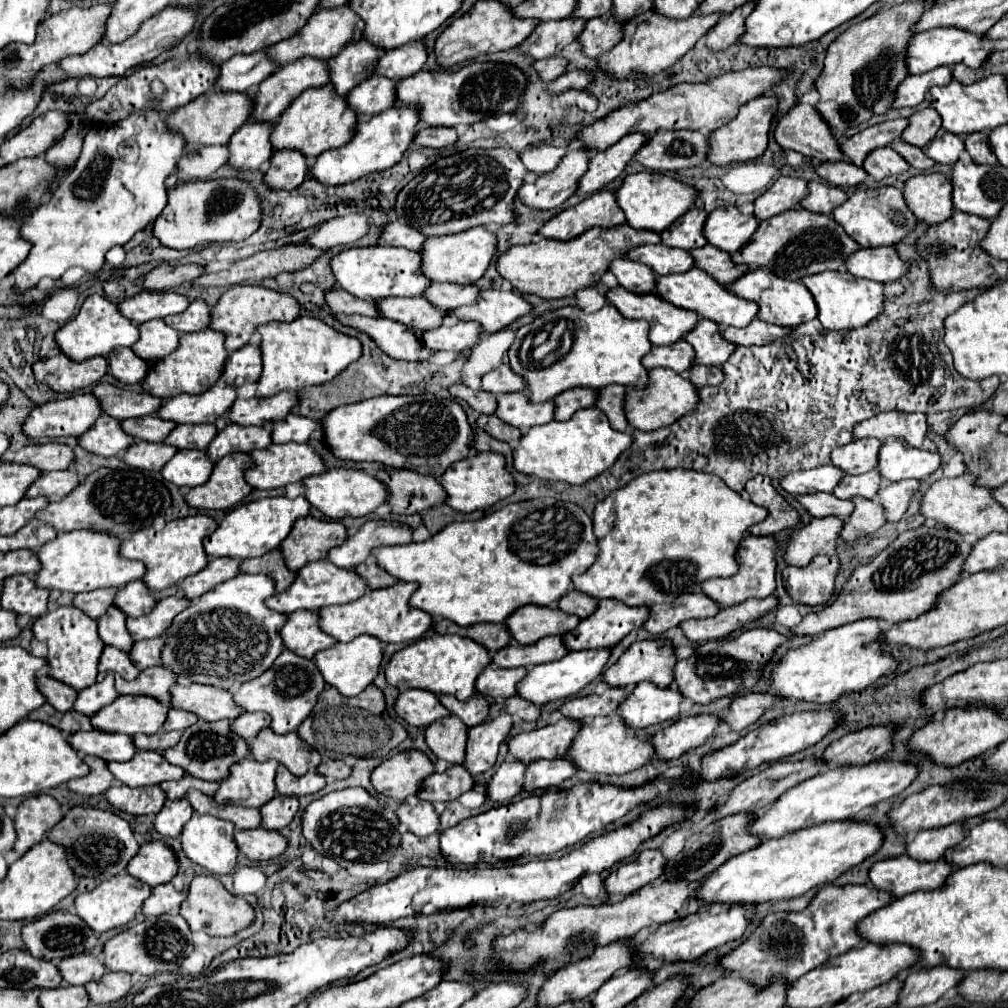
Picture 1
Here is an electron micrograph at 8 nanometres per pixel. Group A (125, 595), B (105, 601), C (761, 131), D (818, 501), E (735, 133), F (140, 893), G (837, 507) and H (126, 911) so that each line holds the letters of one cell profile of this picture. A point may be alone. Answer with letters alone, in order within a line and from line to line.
A
B
C E
D G
F H

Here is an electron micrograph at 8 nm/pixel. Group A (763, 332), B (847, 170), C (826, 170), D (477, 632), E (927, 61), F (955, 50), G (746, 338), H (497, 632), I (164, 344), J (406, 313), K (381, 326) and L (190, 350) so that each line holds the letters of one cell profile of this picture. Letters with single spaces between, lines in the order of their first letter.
A G
B C
D H
E F
I
J
K
L

